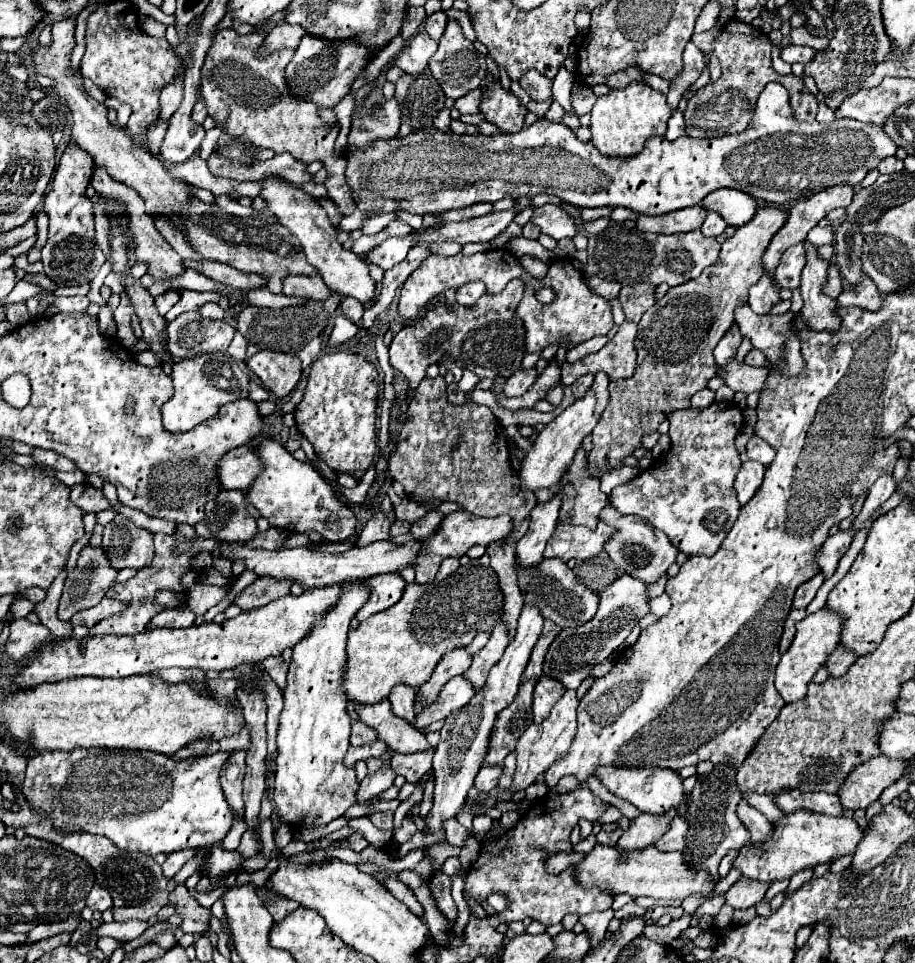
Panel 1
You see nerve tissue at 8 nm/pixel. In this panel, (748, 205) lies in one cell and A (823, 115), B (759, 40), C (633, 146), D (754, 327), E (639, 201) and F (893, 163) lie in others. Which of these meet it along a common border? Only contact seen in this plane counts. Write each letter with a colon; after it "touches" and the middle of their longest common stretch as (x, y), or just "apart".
A: apart
B: apart
C: apart
D: apart
E: touches (728, 188)
F: apart

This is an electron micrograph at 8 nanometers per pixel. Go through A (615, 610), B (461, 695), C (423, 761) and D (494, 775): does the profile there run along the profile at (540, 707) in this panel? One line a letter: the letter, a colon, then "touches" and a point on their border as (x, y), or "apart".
A: touches (555, 680)
B: apart
C: apart
D: apart

